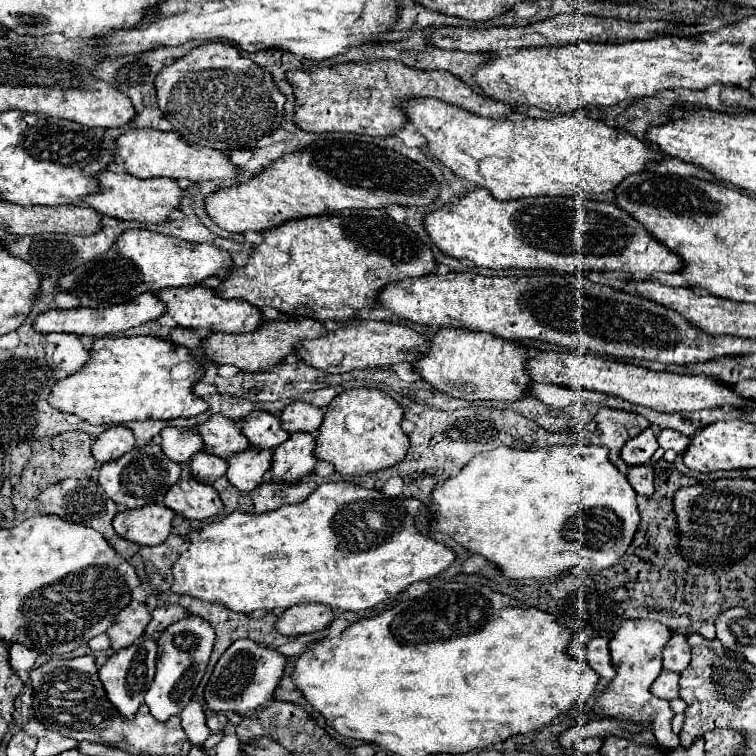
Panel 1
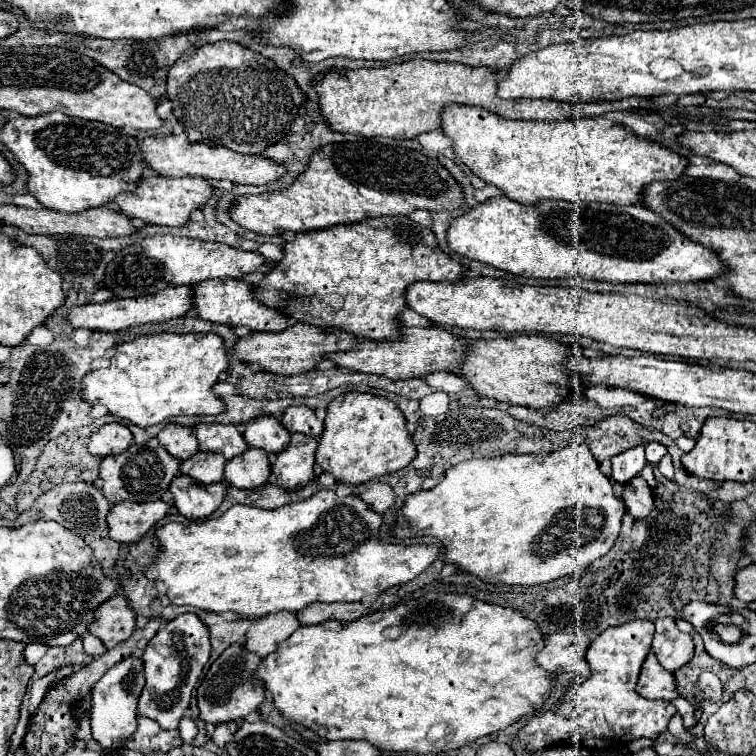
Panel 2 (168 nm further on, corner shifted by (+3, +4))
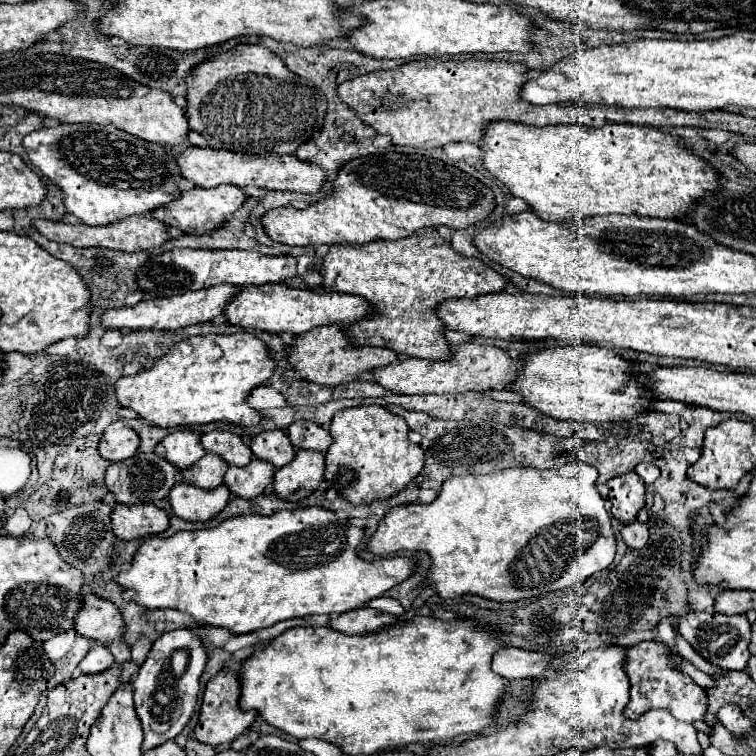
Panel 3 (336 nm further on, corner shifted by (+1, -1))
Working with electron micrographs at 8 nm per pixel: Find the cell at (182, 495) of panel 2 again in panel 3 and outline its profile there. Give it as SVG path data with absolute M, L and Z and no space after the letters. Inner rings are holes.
M176 484L170 490L170 504L178 518L206 522L214 518L230 500L230 490L222 484L214 490L202 490L190 484Z

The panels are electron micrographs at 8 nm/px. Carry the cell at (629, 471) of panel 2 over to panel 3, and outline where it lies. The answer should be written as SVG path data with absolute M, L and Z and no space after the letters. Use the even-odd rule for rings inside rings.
M632 470L622 476L616 476L608 480L610 488L610 502L612 502L612 514L620 522L630 522L636 518L638 510L646 504L646 484L644 480Z

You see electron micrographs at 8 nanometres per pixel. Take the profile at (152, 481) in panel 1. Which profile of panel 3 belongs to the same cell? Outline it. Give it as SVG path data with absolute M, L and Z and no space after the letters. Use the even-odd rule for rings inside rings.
M136 452L132 458L114 462L106 470L106 486L116 496L118 504L162 504L162 500L168 496L170 488L176 484L178 468L170 464L166 458L150 452Z

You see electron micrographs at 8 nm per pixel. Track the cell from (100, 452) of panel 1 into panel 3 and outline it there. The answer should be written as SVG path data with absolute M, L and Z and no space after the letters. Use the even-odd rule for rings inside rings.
M114 422L104 430L98 444L98 452L102 458L118 462L130 458L138 446L140 446L138 434L132 428L124 426L122 422Z

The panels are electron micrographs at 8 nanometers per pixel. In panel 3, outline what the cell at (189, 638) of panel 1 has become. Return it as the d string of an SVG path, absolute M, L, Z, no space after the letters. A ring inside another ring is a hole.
M178 628L172 632L164 632L154 642L154 646L148 652L138 674L132 678L136 714L140 716L142 728L144 728L142 750L150 750L166 740L172 740L184 730L184 726L188 724L188 720L196 708L196 700L198 700L198 692L200 692L200 674L202 674L206 662L208 662L208 654L202 644L202 638L192 628ZM176 650L184 650L188 654L186 670L180 676L172 668L172 654Z

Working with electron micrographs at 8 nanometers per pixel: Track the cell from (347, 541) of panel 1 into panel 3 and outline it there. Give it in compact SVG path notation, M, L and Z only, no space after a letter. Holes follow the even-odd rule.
M320 506L282 510L272 516L234 516L214 528L184 530L170 538L148 538L134 554L130 568L120 572L116 582L128 592L134 590L134 602L144 608L176 608L188 612L200 624L224 626L234 634L248 634L306 614L328 616L362 608L416 572L416 558L394 556L370 562L360 558L356 548L362 538L364 528Z

